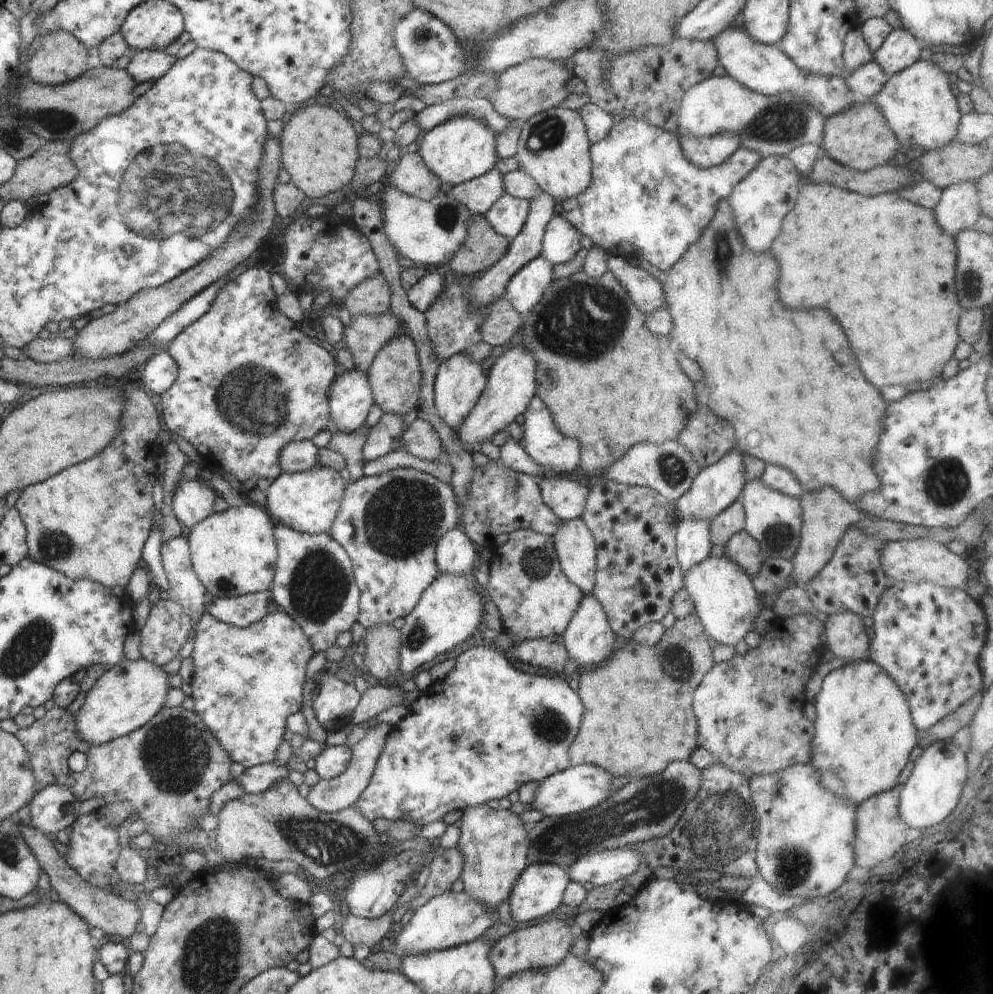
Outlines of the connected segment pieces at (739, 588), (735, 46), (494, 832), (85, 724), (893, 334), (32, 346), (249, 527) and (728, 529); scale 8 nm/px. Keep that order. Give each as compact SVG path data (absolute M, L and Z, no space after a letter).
M708 555L683 575L683 586L688 591L705 632L723 645L734 647L752 631L754 619L762 609L760 596L754 590L751 577L725 555Z
M730 25L714 38L717 61L724 66L728 75L746 88L764 96L778 96L786 93L808 99L826 118L843 111L856 103L856 98L845 85L842 77L806 75L782 52L779 43L769 45L755 41L743 27Z
M486 804L465 808L461 819L457 849L464 859L461 872L463 890L476 900L481 900L488 908L497 910L502 902L509 900L514 883L528 866L531 840L527 830L530 825L508 809L492 809Z
M124 657L113 667L107 668L87 692L84 705L74 715L79 737L99 745L143 727L165 706L166 693L172 688L168 682L169 669L149 663L142 657L138 660Z
M803 180L800 184L795 207L784 216L780 232L770 245L770 252L777 258L782 272L780 288L778 288L780 300L784 304L788 304L790 308L824 308L830 314L834 314L834 318L842 324L842 328L850 340L850 348L856 352L860 368L862 368L862 372L870 384L874 384L876 388L886 386L886 384L906 386L912 380L926 382L926 380L937 381L941 378L946 362L954 356L954 349L958 346L957 324L963 311L961 306L958 306L956 292L954 292L954 266L956 266L957 261L955 239L952 240L948 234L944 234L940 230L940 226L936 224L933 209L912 204L908 199L900 197L897 192L880 194L880 196L862 196L862 194L848 192L848 190L833 184L818 184L810 182L810 180Z
M52 335L48 339L31 340L24 348L28 358L37 363L51 363L74 354L73 340Z
M248 501L221 513L213 512L187 531L192 566L212 596L227 599L270 589L277 563L274 527L272 516Z
M740 499L734 501L726 510L720 512L710 521L711 543L713 546L725 546L731 536L745 528L745 514Z

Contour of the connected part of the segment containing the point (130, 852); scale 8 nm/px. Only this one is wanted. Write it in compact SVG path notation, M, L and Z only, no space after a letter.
M134 845L122 848L122 856L116 862L116 870L129 887L142 889L147 887L147 860Z

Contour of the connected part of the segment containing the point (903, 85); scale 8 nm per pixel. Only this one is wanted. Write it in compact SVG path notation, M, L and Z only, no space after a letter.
M923 56L908 68L890 76L870 101L882 111L901 146L917 144L926 150L937 149L954 140L962 116L950 84L948 74Z

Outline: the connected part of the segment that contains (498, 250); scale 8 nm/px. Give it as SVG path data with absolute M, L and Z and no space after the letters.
M472 213L467 220L464 242L451 254L450 268L459 277L477 277L494 266L510 244L511 241L498 234L484 215Z

